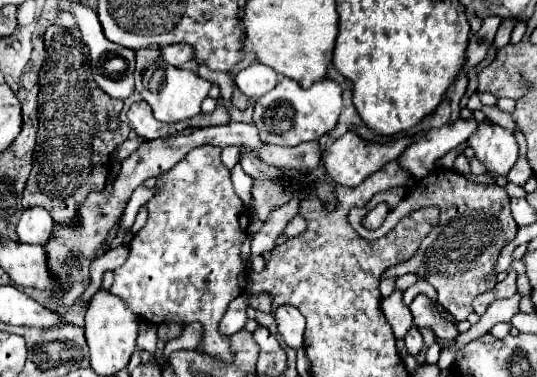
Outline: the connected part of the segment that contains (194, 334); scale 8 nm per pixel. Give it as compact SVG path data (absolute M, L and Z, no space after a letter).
M194 322L188 326L184 326L182 336L168 342L164 348L164 354L169 356L171 352L181 349L196 349L202 339L202 325Z

